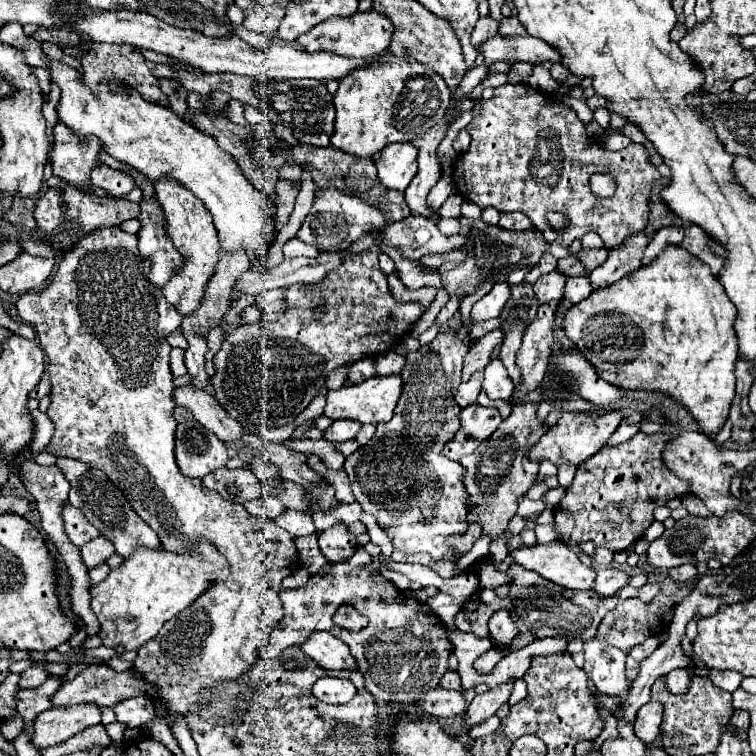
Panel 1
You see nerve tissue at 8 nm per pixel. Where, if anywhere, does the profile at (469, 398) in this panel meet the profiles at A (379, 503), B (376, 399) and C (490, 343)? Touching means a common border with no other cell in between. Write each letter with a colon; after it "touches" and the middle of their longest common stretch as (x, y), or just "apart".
A: touches (454, 399)
B: apart
C: touches (471, 376)

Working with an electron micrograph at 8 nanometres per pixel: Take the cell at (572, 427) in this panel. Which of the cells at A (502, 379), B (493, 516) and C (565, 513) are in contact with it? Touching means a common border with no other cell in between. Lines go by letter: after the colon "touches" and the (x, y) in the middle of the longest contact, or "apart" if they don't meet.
A: apart
B: touches (532, 447)
C: touches (592, 455)

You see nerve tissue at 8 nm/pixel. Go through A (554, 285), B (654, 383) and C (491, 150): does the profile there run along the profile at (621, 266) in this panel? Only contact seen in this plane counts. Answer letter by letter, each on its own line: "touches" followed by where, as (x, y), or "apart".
A: apart
B: touches (617, 281)
C: touches (626, 239)

